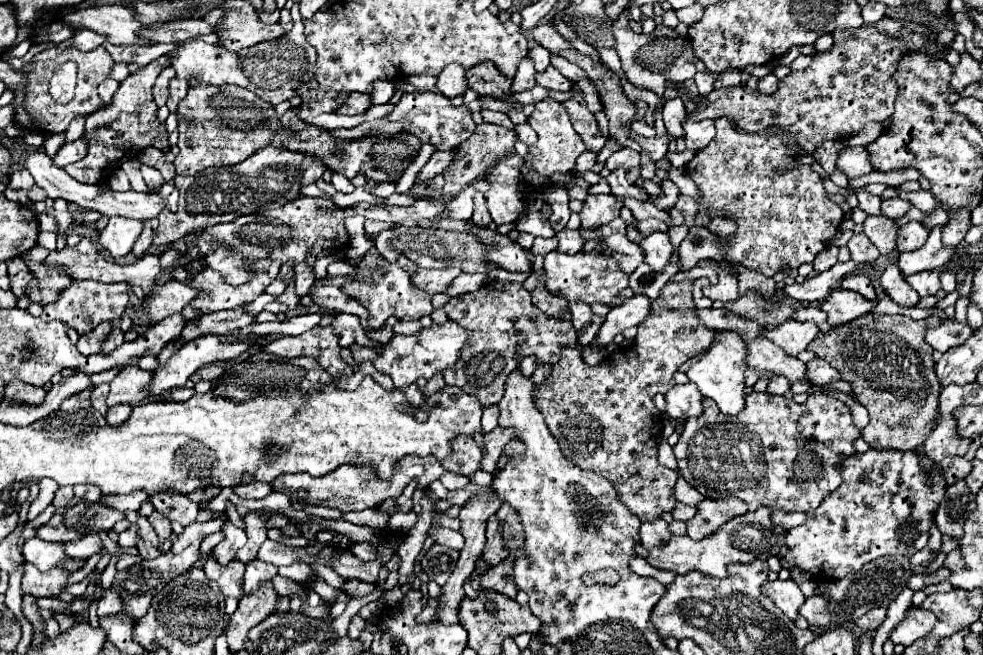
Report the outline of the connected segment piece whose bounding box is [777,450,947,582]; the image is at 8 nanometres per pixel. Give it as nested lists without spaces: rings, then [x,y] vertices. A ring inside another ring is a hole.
[[[869,450],[863,454],[853,454],[845,458],[841,470],[841,486],[833,490],[815,510],[807,512],[807,522],[787,532],[785,544],[781,546],[777,558],[783,568],[801,568],[809,572],[817,582],[839,580],[851,572],[861,570],[863,564],[885,556],[903,554],[913,556],[929,540],[929,528],[933,524],[933,510],[941,504],[945,496],[945,480],[937,474],[937,464],[933,464],[933,478],[929,480],[925,470],[919,466],[919,456],[911,450]]]

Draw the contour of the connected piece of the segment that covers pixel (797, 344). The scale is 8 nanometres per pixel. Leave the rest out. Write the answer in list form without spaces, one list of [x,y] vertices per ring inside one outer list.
[[[787,320],[785,324],[773,328],[773,330],[761,330],[763,338],[769,338],[773,344],[785,350],[789,356],[797,356],[801,350],[809,346],[809,342],[817,336],[819,328],[813,322],[795,322]]]

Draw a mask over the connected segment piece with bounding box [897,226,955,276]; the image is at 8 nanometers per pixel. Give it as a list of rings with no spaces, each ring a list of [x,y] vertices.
[[[937,226],[929,234],[929,240],[925,242],[923,248],[913,252],[899,252],[897,264],[903,276],[911,276],[923,270],[937,270],[945,266],[953,258],[953,254],[955,254],[955,248],[941,244],[941,226]]]

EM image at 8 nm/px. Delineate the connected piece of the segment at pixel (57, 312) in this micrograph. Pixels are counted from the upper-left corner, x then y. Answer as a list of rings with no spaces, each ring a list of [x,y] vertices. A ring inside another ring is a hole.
[[[75,280],[73,286],[69,286],[69,290],[61,292],[61,300],[57,304],[45,306],[45,312],[41,314],[41,318],[61,320],[63,324],[75,328],[79,334],[87,334],[97,324],[101,324],[103,320],[121,318],[123,310],[127,308],[127,300],[129,300],[129,296],[127,296],[127,284],[125,282],[103,284],[103,282],[95,282],[95,280]]]

